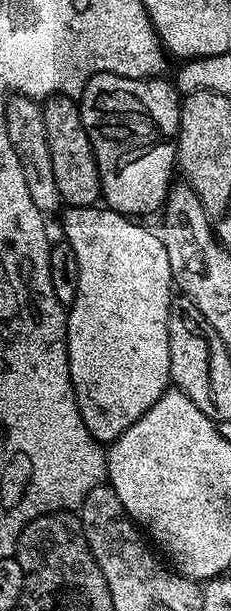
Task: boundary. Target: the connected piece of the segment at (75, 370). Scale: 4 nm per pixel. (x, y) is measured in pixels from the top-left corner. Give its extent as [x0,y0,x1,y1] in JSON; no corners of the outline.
[63,207,174,443]

